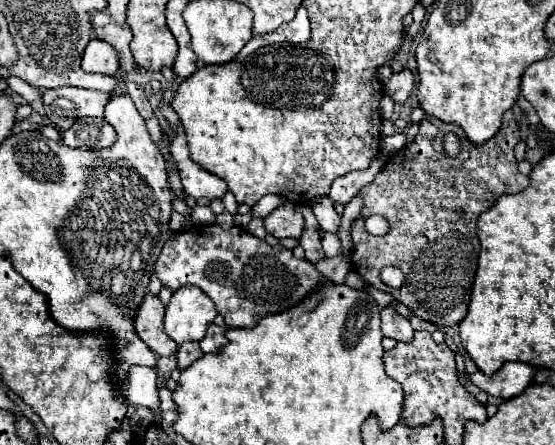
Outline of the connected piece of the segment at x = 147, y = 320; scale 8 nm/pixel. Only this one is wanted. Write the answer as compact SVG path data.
M145 294L143 302L137 308L137 316L133 318L133 326L137 336L157 354L169 356L177 350L177 344L163 330L165 306L155 294Z

